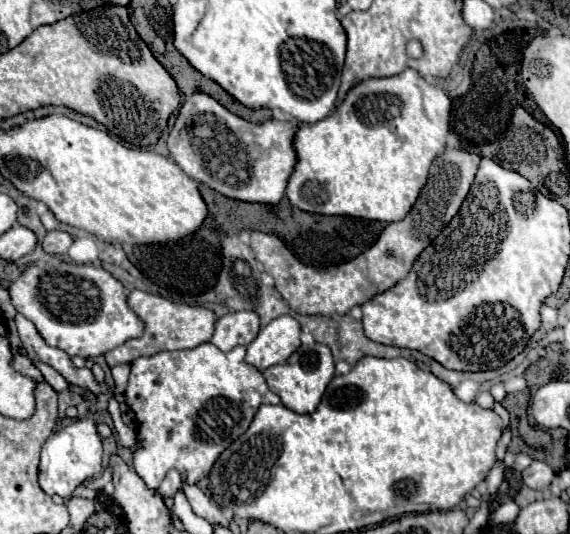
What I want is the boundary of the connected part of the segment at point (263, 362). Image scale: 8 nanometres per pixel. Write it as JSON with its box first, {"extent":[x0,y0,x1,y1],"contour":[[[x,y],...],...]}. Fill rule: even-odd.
{"extent":[246,316,300,372],"contour":[[[292,316],[274,318],[264,326],[246,348],[246,364],[264,372],[268,366],[282,364],[300,346],[300,324]]]}

